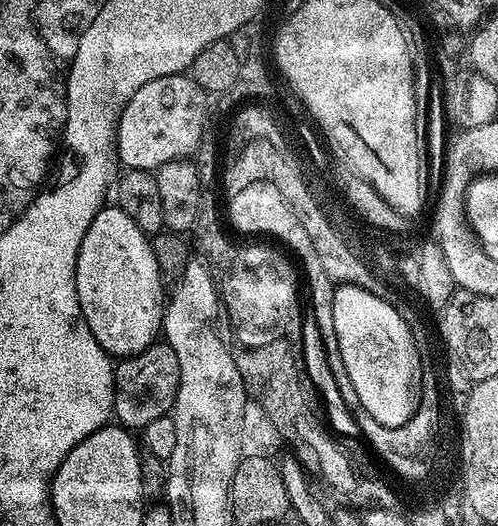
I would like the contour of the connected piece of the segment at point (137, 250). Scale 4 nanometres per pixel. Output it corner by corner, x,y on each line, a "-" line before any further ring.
119,204
101,206
90,228
86,228
86,236
82,236
76,261
76,287
82,316
86,316
86,324
90,324
90,332
94,332
94,340
102,344
108,355
117,359
129,358
157,341
162,330
160,285
162,285
160,269
158,260
154,260
149,235
144,234
142,228
138,228
134,220
130,220
130,216
126,216
126,212

